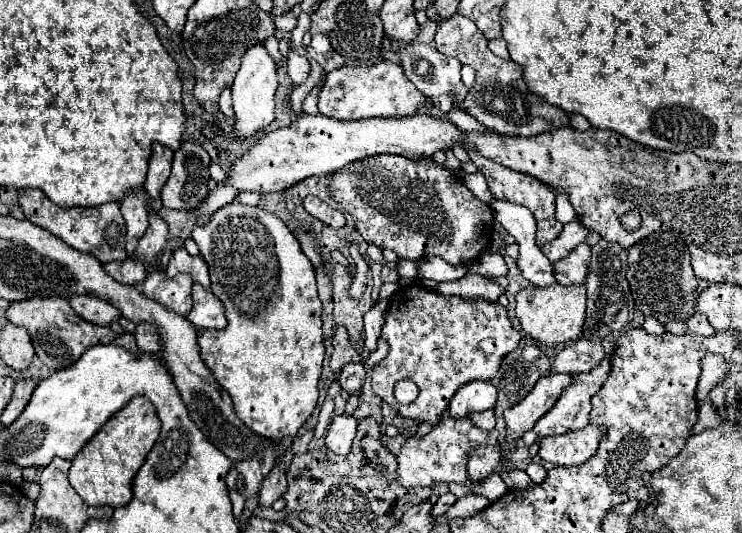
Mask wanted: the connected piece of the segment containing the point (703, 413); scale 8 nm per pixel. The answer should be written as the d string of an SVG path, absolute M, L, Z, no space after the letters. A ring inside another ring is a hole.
M707 399L707 401L703 401L703 405L699 407L699 421L693 425L691 433L701 433L701 431L705 431L705 429L719 427L721 423L723 423L723 419L717 415L715 405Z

